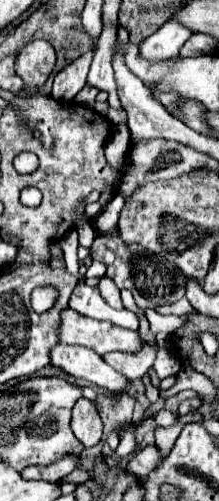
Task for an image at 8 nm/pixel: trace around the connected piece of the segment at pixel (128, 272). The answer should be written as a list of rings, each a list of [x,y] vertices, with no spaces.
[[[119,235],[97,237],[95,243],[103,243],[101,261],[107,265],[105,275],[111,277],[119,289],[129,289],[139,309],[147,311],[147,309],[157,309],[161,305],[171,305],[185,295],[185,285],[187,285],[185,273],[171,261],[165,261],[165,257],[161,257],[159,253],[153,253],[141,245],[127,245],[121,241]]]

